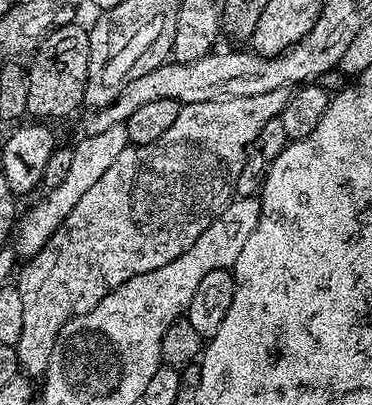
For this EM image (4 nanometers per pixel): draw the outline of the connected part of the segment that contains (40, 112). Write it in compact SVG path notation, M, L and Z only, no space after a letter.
M78 25L57 26L33 51L25 71L28 88L26 113L31 119L66 118L78 105L81 107L85 103L90 32L85 25Z

